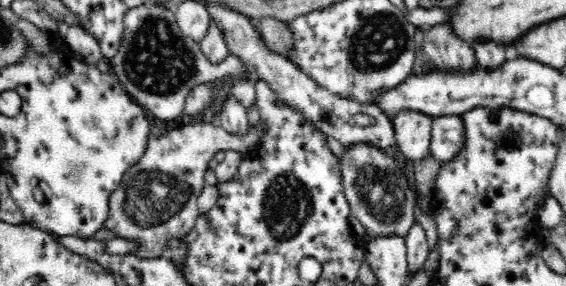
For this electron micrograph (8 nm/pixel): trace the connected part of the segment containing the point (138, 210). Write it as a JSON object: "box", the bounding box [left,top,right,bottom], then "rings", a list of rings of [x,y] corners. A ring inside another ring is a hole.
{"box":[105,121,267,257],"rings":[[[183,121],[179,126],[167,131],[157,139],[149,139],[140,160],[127,168],[121,185],[108,197],[108,218],[105,227],[111,229],[117,237],[135,239],[141,243],[137,255],[139,257],[161,257],[167,249],[167,239],[185,238],[193,229],[201,214],[197,205],[199,193],[206,184],[204,174],[208,170],[207,163],[213,159],[216,151],[221,149],[238,151],[245,156],[251,155],[259,146],[266,134],[267,124],[258,121],[249,125],[243,135],[229,133],[220,125],[215,126],[211,121]]]}

